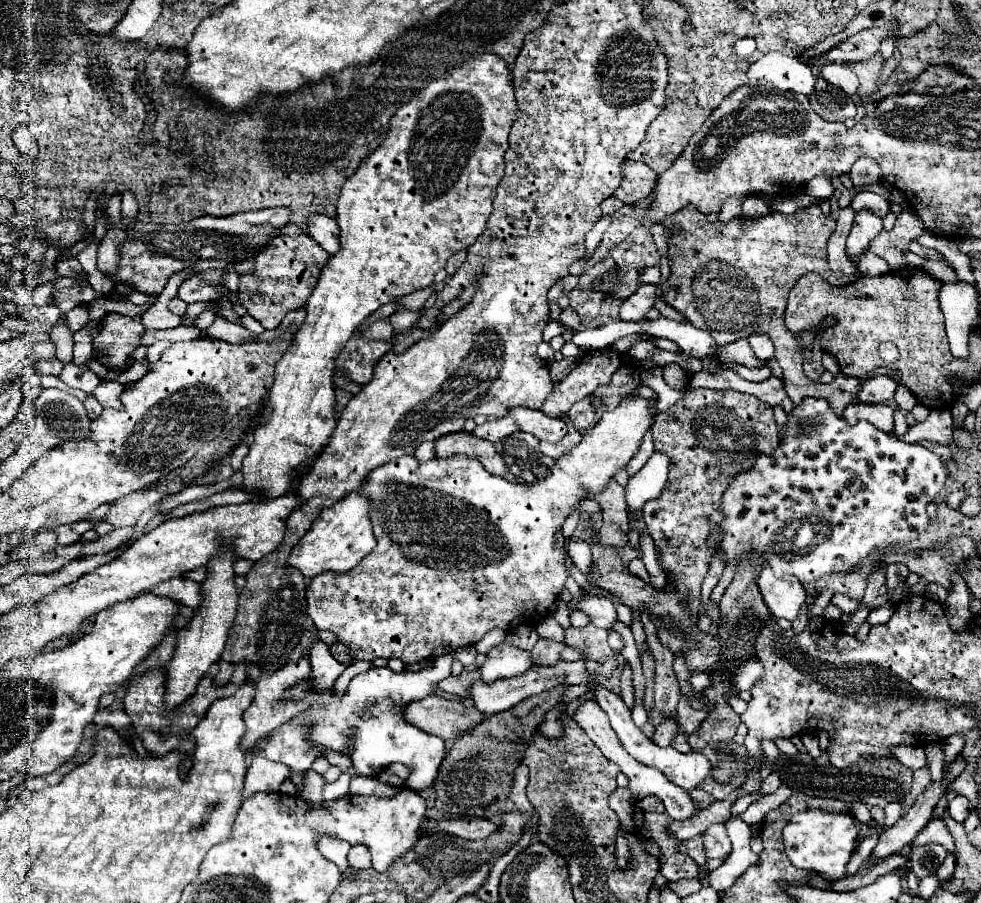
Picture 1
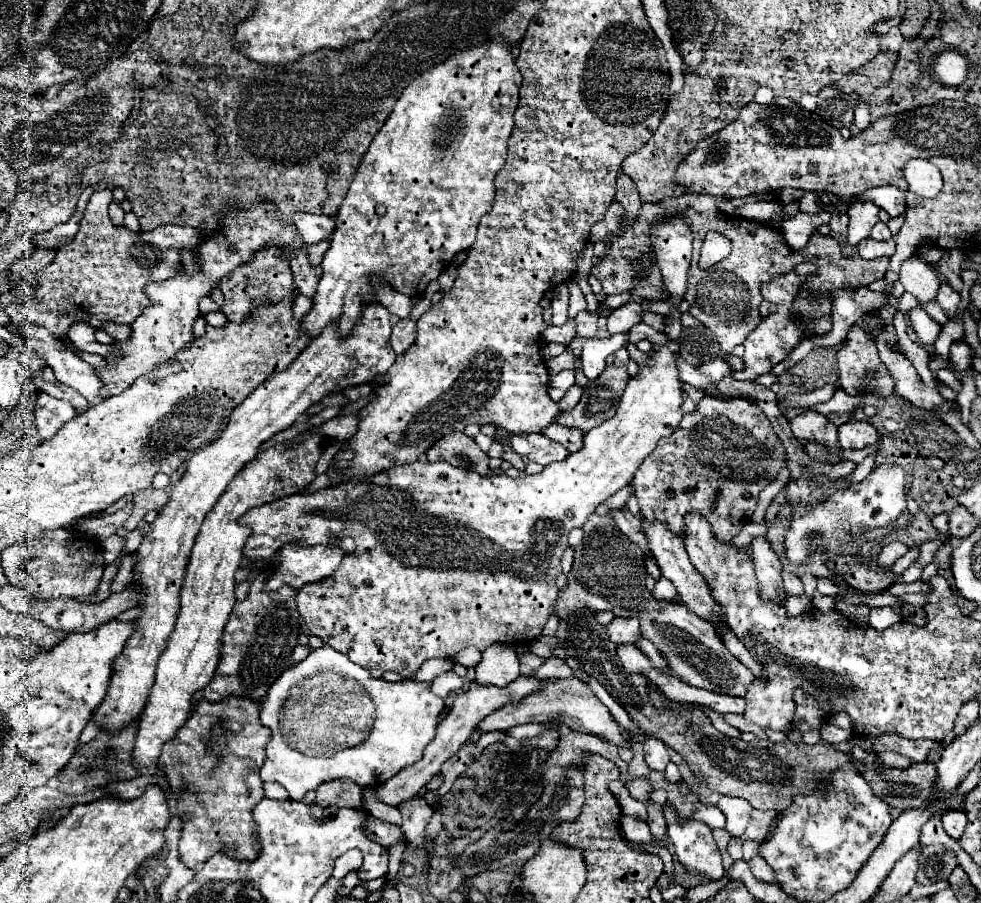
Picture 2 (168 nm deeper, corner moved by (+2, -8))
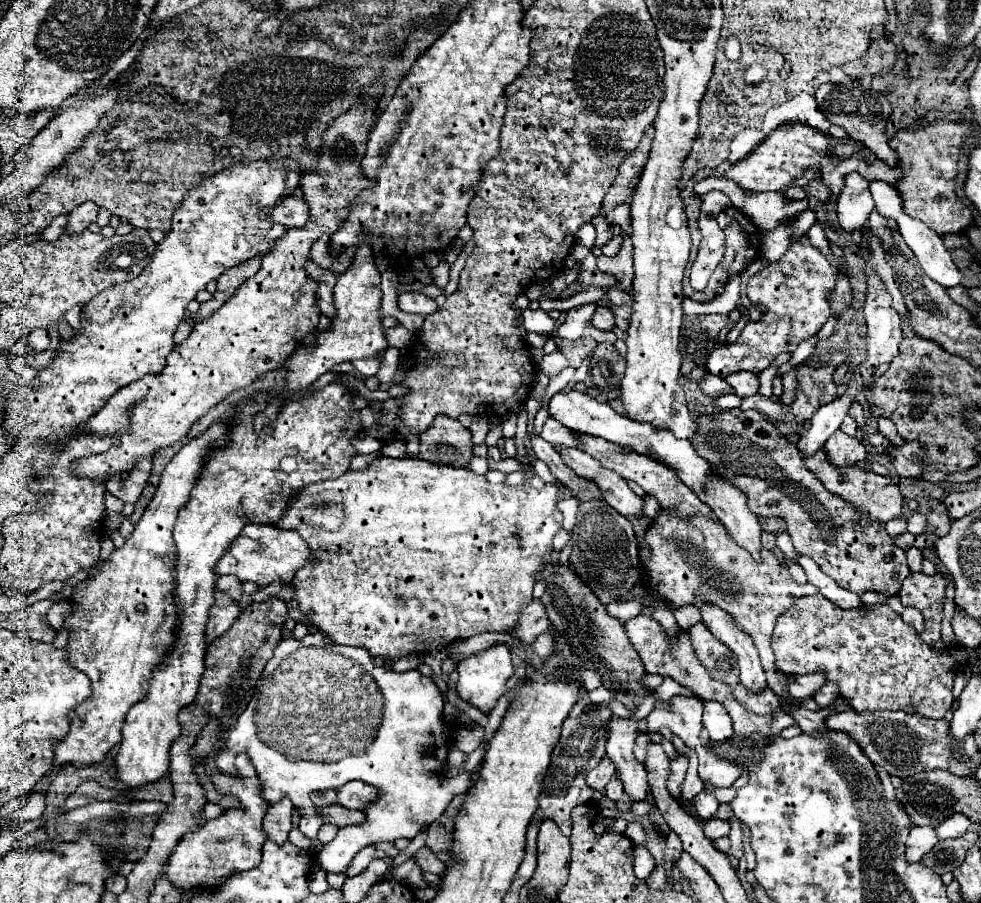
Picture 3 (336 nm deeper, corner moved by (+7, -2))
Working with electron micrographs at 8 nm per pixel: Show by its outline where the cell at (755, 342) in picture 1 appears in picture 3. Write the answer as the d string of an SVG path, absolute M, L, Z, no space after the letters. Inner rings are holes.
M804 235L800 241L794 241L780 261L768 263L748 281L748 297L752 297L752 303L768 307L768 311L758 321L748 321L736 343L716 347L706 367L720 377L728 377L736 371L760 373L768 369L776 355L792 353L802 339L812 337L828 321L832 313L826 297L834 289L834 283L836 267L810 245L808 237Z

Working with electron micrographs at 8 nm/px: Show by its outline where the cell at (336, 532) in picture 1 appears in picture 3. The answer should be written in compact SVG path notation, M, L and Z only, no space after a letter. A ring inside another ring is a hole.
M246 525L232 543L232 547L222 555L222 559L216 563L218 575L236 575L240 581L252 581L258 587L266 587L274 581L290 583L294 579L294 573L304 567L304 563L318 563L314 559L312 549L300 539L296 531L282 531L274 525Z

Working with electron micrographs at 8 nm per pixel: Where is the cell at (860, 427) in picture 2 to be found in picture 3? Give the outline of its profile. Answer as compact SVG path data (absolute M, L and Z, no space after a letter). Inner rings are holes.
M834 431L834 435L826 441L824 445L830 461L834 465L856 465L858 461L864 461L866 457L866 447L860 439L846 435L844 431Z

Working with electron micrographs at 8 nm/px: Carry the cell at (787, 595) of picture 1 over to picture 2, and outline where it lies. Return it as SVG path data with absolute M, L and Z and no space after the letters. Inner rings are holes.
M755 537L751 541L751 557L755 563L755 573L759 579L759 595L765 601L777 599L777 587L783 585L781 579L781 561L771 549L771 543L765 537Z

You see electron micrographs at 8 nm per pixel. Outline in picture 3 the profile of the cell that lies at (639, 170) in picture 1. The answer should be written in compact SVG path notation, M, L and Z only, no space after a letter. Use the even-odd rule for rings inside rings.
M622 231L622 247L614 257L606 257L600 255L598 257L598 269L604 273L612 273L618 277L618 281L624 285L626 291L630 291L630 283L634 277L634 267L632 267L632 241L630 241L630 233Z

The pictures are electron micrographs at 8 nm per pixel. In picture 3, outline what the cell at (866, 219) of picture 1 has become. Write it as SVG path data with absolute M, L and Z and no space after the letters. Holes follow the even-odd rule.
M858 173L846 175L846 185L836 203L840 227L848 233L862 229L872 209L874 209L874 199L870 195L868 181L862 179Z

